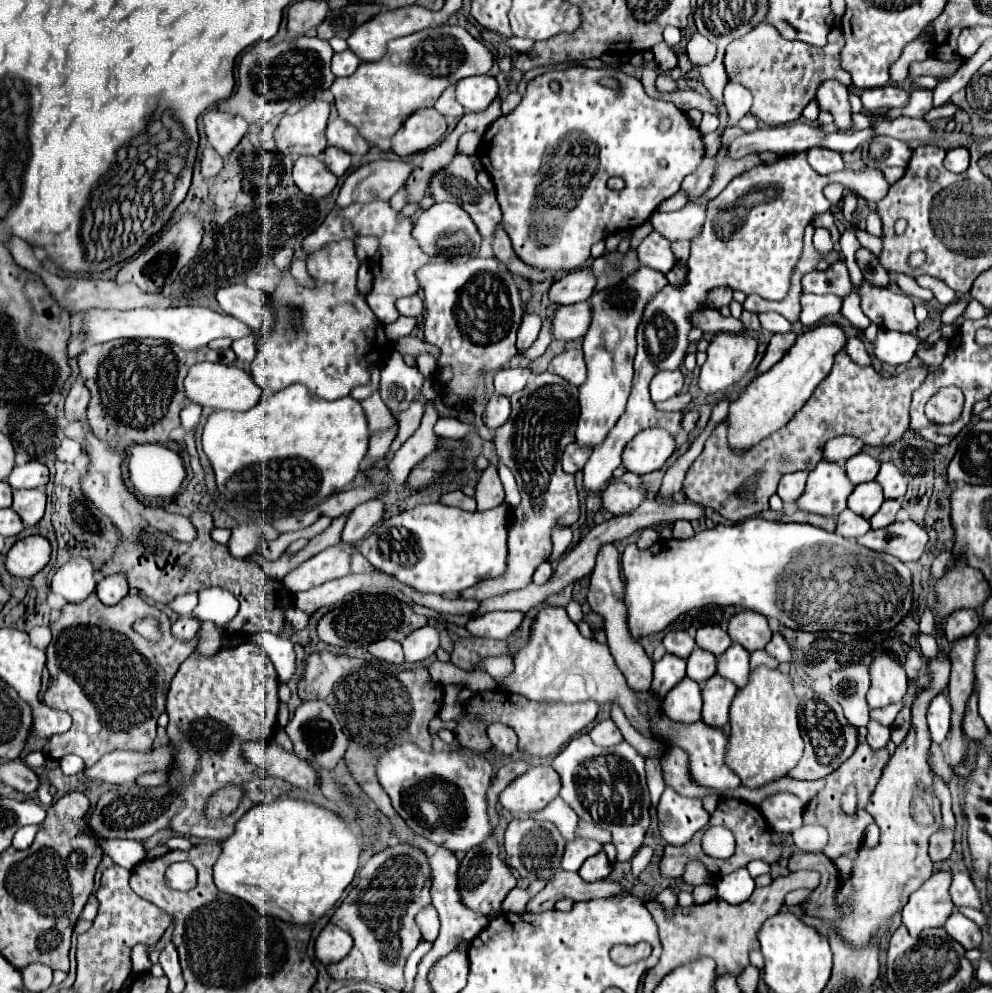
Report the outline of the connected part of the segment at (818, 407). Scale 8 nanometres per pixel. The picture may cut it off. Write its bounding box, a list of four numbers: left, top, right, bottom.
[683,351,927,521]

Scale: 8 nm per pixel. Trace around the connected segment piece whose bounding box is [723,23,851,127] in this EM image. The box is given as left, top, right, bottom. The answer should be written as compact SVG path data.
M759 23L747 35L731 41L725 49L725 71L731 81L745 85L753 93L751 115L769 127L785 125L801 117L801 111L815 99L819 83L837 79L845 87L851 85L851 75L839 67L839 51L843 49L843 33L835 27L829 33L825 47L811 47L801 41L783 39L775 27Z

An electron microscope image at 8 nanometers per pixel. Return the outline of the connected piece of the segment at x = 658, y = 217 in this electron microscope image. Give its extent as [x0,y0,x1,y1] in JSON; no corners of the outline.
[649,201,709,241]

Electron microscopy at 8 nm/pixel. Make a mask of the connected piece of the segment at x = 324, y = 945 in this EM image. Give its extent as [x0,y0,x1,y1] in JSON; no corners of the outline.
[315,923,353,965]

